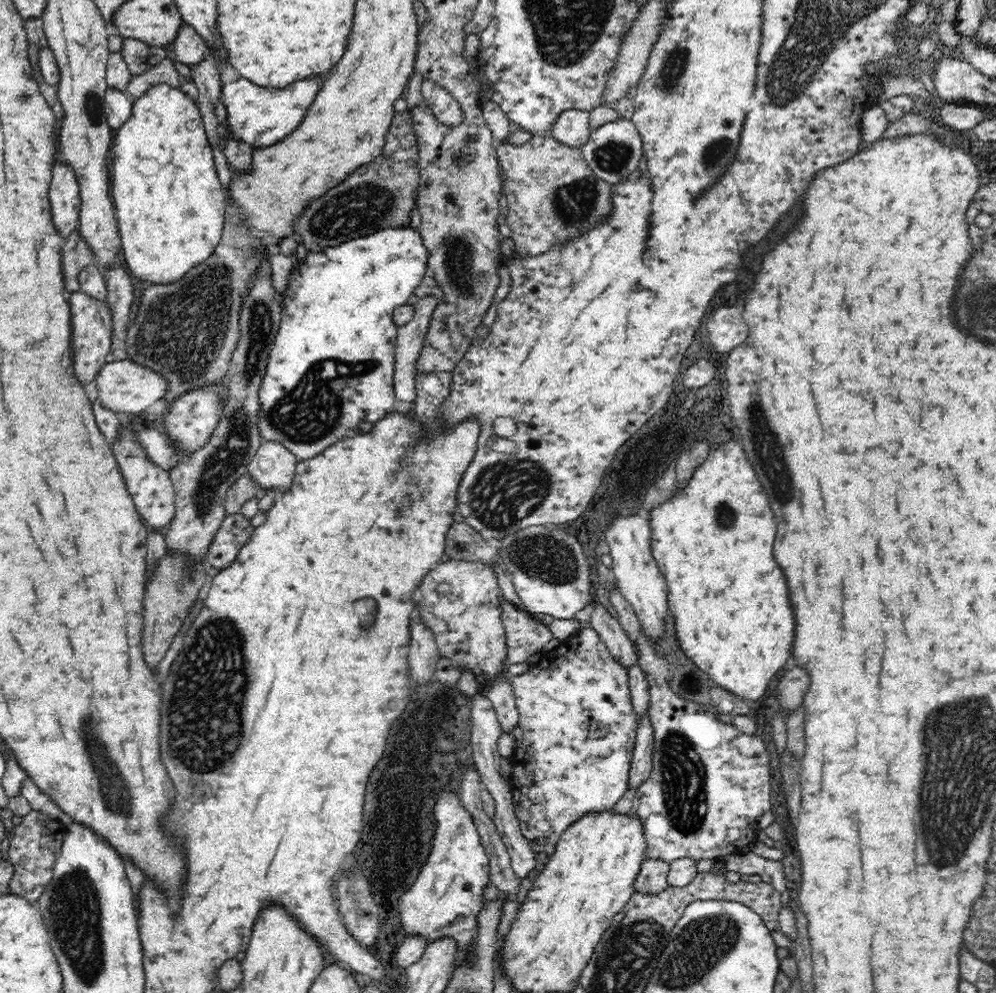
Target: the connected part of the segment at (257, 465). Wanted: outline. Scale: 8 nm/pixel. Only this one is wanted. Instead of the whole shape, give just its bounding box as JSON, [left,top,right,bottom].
[247,440,297,495]

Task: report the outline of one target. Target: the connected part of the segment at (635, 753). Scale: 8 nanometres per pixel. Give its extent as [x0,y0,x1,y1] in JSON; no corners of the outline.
[628,710,654,788]

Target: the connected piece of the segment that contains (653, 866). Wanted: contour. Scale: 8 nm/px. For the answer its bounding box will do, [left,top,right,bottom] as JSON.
[634,858,670,894]

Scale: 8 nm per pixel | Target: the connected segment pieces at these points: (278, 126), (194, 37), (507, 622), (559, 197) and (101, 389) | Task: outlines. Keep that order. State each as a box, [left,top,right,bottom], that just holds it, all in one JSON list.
[[220,74,322,150],[172,23,209,66],[500,598,553,666],[496,134,614,257],[94,359,168,414]]

